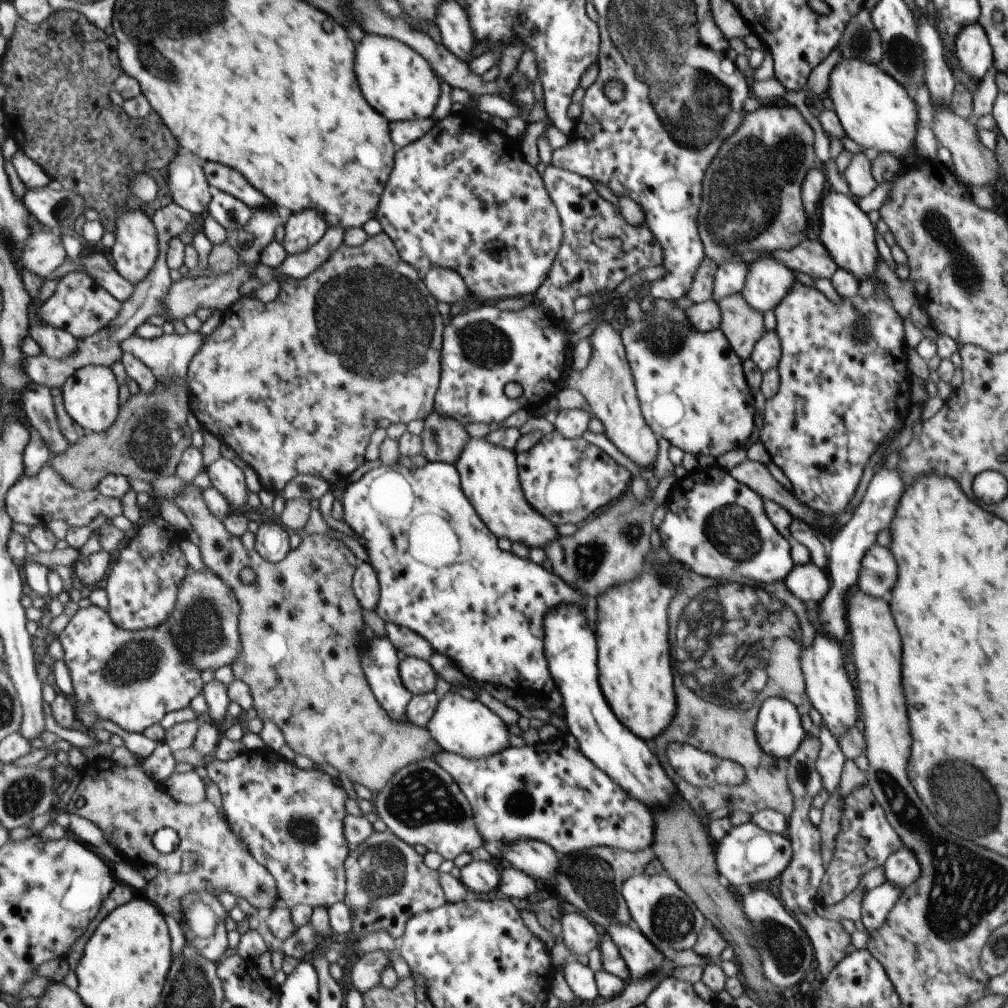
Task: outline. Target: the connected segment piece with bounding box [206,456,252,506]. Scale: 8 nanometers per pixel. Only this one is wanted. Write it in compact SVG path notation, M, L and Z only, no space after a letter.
M223 456L207 467L213 487L218 488L231 504L240 506L248 502L248 484L244 470Z

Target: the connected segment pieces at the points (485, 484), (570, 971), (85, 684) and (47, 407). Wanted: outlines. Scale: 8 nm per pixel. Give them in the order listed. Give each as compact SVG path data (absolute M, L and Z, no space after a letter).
M470 437L455 467L461 476L461 486L485 524L499 537L524 544L528 548L546 548L561 538L557 526L530 506L521 486L517 453L495 445L484 438Z
M569 957L565 962L564 977L576 996L576 1001L593 1004L599 1000L595 972L589 966Z
M91 605L89 608L82 608L74 617L72 617L72 621L69 623L68 628L62 630L60 634L56 636L56 639L62 642L62 645L66 650L66 656L64 656L63 660L69 669L72 686L75 690L75 700L79 719L82 720L90 731L94 728L96 722L98 722L98 718L102 718L114 722L116 725L119 725L122 729L125 729L130 733L147 733L151 726L162 722L162 720L166 718L166 714L170 714L170 712L180 712L180 710L190 707L192 700L194 700L196 696L200 696L200 694L205 695L205 687L207 684L204 684L201 670L193 664L193 661L189 660L189 654L177 644L177 637L173 636L171 627L168 623L165 623L160 628L153 627L142 631L128 631L119 628L113 622L113 618L108 611L98 608L98 606Z
M31 381L21 402L33 426L52 448L51 454L64 453L71 448L72 445L66 439L59 424L52 387Z

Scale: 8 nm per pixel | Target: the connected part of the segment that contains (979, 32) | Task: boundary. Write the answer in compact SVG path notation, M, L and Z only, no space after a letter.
M980 23L970 24L957 40L956 58L960 66L978 82L982 82L993 66L993 50Z

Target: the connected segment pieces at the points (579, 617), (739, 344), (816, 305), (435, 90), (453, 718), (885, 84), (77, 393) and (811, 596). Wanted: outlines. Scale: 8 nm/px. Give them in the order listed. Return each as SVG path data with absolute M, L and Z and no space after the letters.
M565 603L549 609L543 617L543 654L555 690L562 698L563 716L568 733L576 737L580 750L591 761L607 772L630 796L642 801L650 811L658 808L670 808L678 800L681 792L670 780L669 774L648 744L634 736L628 726L618 722L606 704L604 690L600 690L599 668L596 660L596 638L586 620L585 609Z
M741 292L718 300L720 307L720 328L729 338L734 352L742 360L750 359L754 345L765 332L764 314L754 310Z
M802 279L794 284L792 292L788 292L784 296L784 300L773 308L776 316L776 336L780 338L780 346L782 346L782 356L778 363L778 374L780 374L780 384L778 392L772 398L766 399L764 410L764 426L761 426L759 440L764 444L771 460L779 466L786 475L786 478L792 483L792 493L812 510L820 513L832 514L838 516L846 510L846 504L850 502L850 498L854 496L858 482L862 478L864 466L870 458L870 454L876 450L876 446L888 436L892 434L892 430L900 430L902 428L902 420L904 416L890 416L892 412L898 410L898 396L910 388L911 372L908 372L908 354L906 346L904 346L904 326L902 326L902 318L898 312L892 308L890 300L886 300L885 296L872 293L870 298L862 298L860 295L854 298L842 297L840 304L834 304L826 298L826 296L818 291L808 280Z
M367 34L358 44L358 76L362 76L362 92L366 92L366 100L378 108L389 121L411 121L430 118L440 94L440 82L434 68L416 49L410 48L400 40L382 35Z
M449 691L439 700L434 715L425 728L444 751L470 759L500 754L510 746L508 725L492 709L479 699L466 700L454 691Z
M840 58L829 77L827 96L833 102L846 137L864 150L872 148L880 154L890 152L904 163L915 145L919 109L905 85L898 84L879 65L858 58Z
M89 365L78 370L62 388L63 398L68 413L84 429L102 433L112 428L121 415L120 385L117 373L113 367Z
M814 562L798 564L784 580L794 596L814 608L828 594L831 580L826 570L818 568Z

